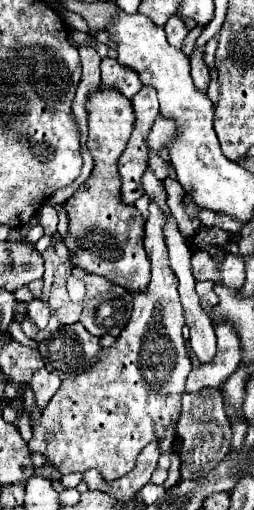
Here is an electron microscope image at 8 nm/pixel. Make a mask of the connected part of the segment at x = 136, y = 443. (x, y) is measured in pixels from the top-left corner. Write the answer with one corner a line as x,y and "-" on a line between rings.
150,202
150,216
146,220
144,250
152,264
152,280
144,292
132,292
134,310
132,318
118,336
112,348
102,348
92,368
74,380
64,380
60,390
48,402
42,412
42,420
32,428
32,440
28,442
32,452
44,454
44,458
54,464
62,474
86,472
96,468
106,480
116,480
126,476
134,464
140,450
154,438
164,438
166,426
178,418
180,398
184,394
184,382
192,370
190,358
186,354
186,342
182,338
182,304
178,298
176,276
168,264
168,250
164,242
164,226
168,212
164,212
156,202

